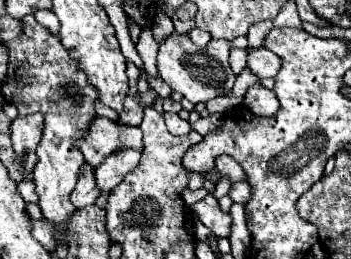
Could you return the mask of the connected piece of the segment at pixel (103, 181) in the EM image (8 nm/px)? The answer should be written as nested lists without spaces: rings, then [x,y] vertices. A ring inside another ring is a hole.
[[[124,149],[106,157],[106,161],[94,171],[96,187],[100,189],[100,197],[96,199],[98,207],[106,207],[110,191],[118,187],[118,183],[122,183],[122,179],[130,171],[134,171],[138,161],[140,161],[140,151],[134,151],[134,149]]]

